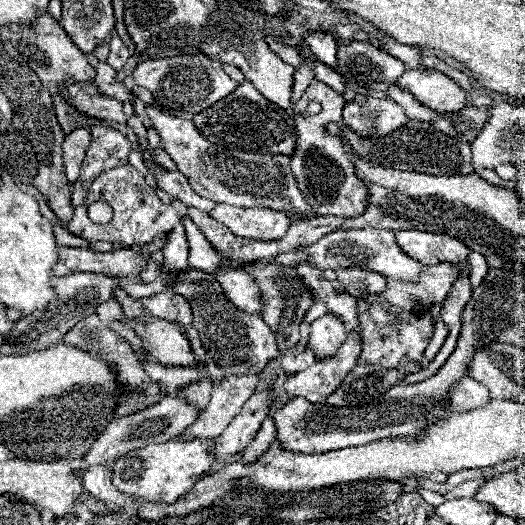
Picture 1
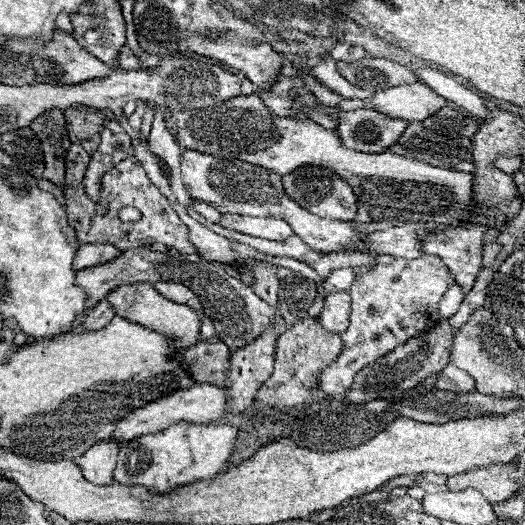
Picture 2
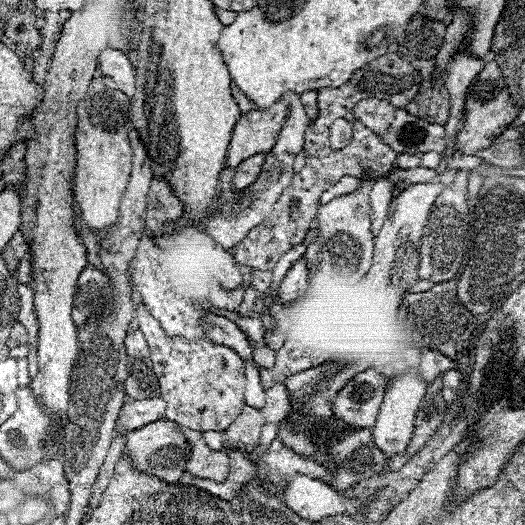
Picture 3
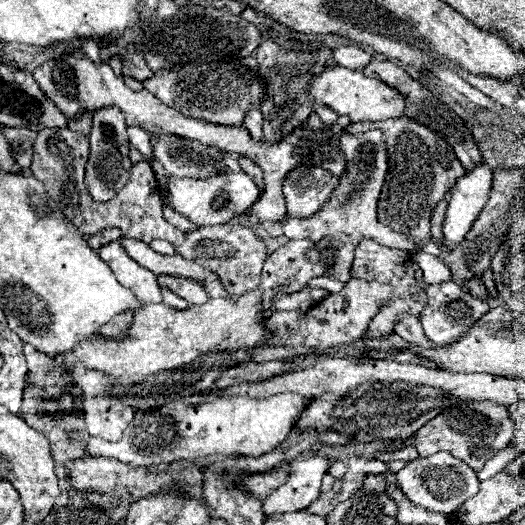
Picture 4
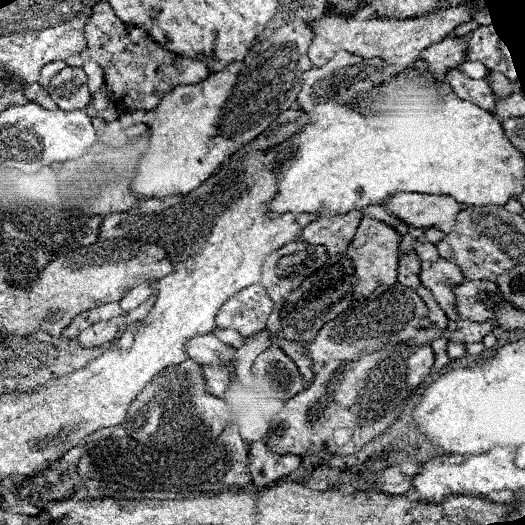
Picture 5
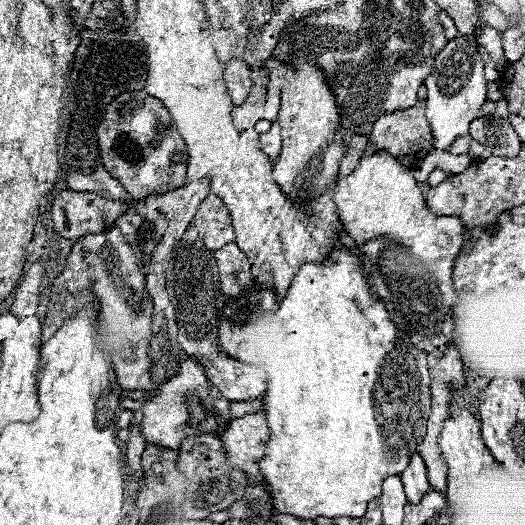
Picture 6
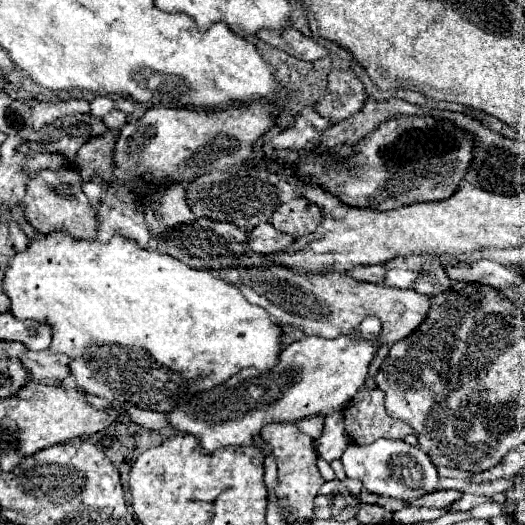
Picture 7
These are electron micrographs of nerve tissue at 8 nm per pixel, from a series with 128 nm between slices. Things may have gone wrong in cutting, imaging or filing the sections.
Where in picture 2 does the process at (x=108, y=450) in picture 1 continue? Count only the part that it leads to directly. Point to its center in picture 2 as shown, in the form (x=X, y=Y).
(x=200, y=403)

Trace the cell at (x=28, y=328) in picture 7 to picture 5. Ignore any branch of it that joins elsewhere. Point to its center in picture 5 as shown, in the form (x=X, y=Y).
(x=476, y=70)

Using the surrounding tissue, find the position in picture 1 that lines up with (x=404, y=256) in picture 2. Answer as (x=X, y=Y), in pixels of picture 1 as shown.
(x=400, y=260)

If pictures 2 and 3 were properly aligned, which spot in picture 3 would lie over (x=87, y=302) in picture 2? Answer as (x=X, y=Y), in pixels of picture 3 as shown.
(x=260, y=83)

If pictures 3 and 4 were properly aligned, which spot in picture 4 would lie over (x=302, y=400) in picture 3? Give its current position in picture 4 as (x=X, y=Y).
(x=387, y=199)

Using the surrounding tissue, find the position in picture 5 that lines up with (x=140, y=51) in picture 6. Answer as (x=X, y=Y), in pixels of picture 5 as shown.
(x=85, y=444)

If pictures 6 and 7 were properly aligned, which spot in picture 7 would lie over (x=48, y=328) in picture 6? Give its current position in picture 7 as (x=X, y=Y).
(x=230, y=29)

